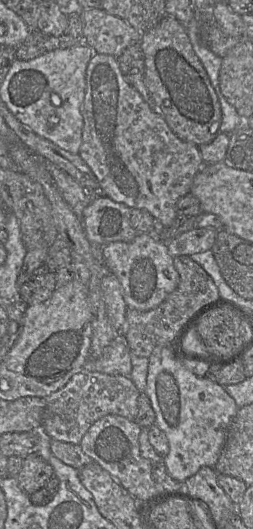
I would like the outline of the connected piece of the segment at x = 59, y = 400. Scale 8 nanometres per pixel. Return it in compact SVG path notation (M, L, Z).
M84 369L67 384L49 395L41 424L50 439L79 445L89 428L106 415L119 415L134 421L138 412L140 392L129 376Z

